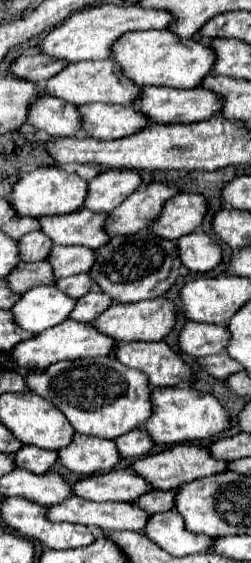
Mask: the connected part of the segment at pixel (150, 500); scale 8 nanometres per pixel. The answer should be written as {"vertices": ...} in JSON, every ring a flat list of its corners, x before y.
{"vertices":[[153,490,153,492,147,492,143,494,141,498,135,500,135,504,143,510,147,510,149,514,157,514,157,512,167,512,167,510,173,510,173,498,177,496,177,490]]}

